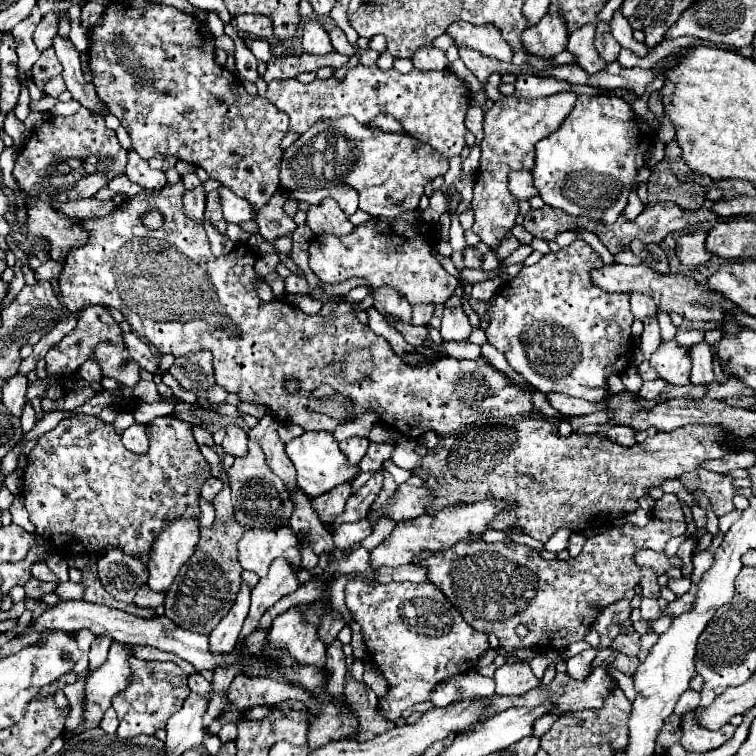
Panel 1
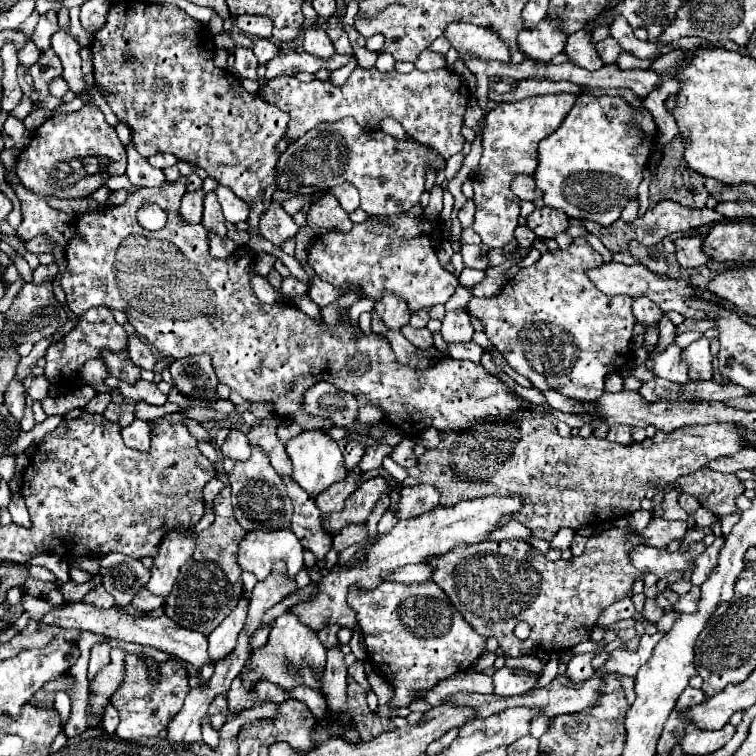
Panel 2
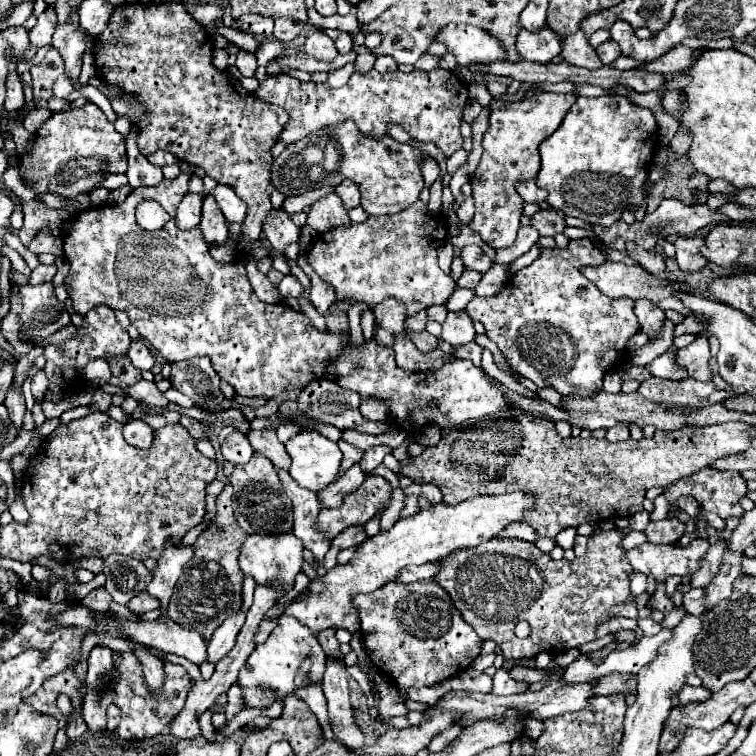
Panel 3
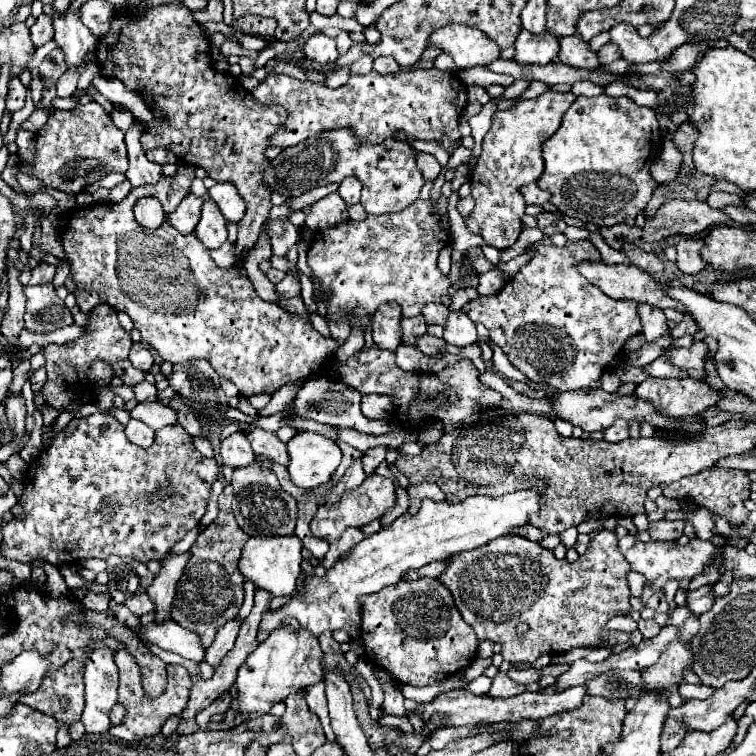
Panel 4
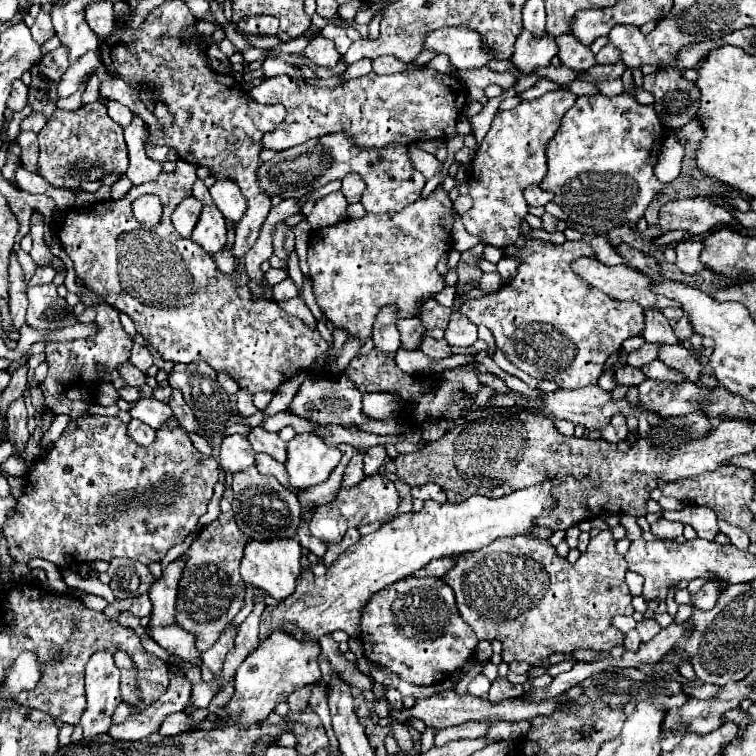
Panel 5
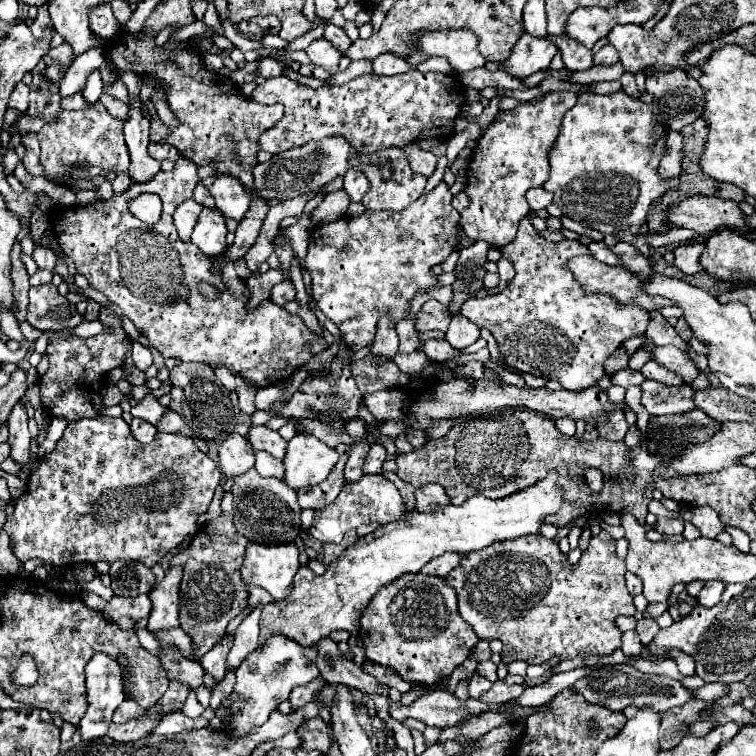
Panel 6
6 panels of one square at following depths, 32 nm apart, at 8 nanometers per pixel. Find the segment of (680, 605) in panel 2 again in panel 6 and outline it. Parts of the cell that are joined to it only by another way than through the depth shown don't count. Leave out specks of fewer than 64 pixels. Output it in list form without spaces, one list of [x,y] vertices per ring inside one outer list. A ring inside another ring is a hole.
[[[708,580],[704,584],[704,588],[700,590],[700,594],[696,596],[696,602],[702,608],[712,608],[720,600],[722,592],[724,592],[724,582],[720,582],[720,580]]]

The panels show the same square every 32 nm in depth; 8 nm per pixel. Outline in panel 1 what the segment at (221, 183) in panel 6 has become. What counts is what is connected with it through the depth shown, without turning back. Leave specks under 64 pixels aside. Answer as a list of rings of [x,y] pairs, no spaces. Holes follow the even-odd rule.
[[[224,186],[220,188],[220,198],[222,198],[222,208],[224,208],[224,218],[228,222],[242,224],[242,222],[254,220],[256,210],[254,210],[254,206],[248,200],[236,196],[232,190],[228,190]]]

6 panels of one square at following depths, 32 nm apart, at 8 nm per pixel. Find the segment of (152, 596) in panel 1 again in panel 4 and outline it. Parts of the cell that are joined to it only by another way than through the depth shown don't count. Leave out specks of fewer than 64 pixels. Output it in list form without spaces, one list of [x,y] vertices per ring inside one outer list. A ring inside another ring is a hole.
[[[140,594],[140,596],[132,596],[132,600],[126,600],[126,606],[136,614],[136,616],[142,616],[142,614],[148,614],[152,610],[156,610],[156,604],[150,600],[150,596]]]

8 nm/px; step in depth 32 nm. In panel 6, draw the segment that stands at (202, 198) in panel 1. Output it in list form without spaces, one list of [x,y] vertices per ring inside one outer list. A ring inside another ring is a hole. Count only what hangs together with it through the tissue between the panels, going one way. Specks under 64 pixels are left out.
[[[192,198],[184,200],[176,208],[172,220],[174,220],[174,226],[176,226],[176,230],[178,230],[178,234],[180,234],[182,240],[190,240],[192,228],[196,226],[196,220],[198,220],[200,212],[202,212],[202,206],[196,200],[192,200]]]

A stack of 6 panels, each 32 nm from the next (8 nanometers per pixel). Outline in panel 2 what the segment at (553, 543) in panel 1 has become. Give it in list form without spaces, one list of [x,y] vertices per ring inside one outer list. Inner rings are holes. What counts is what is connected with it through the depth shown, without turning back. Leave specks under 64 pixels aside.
[[[564,528],[564,530],[556,532],[556,536],[552,536],[552,540],[550,540],[550,548],[552,550],[568,550],[574,534],[576,532],[572,532],[572,528]]]

